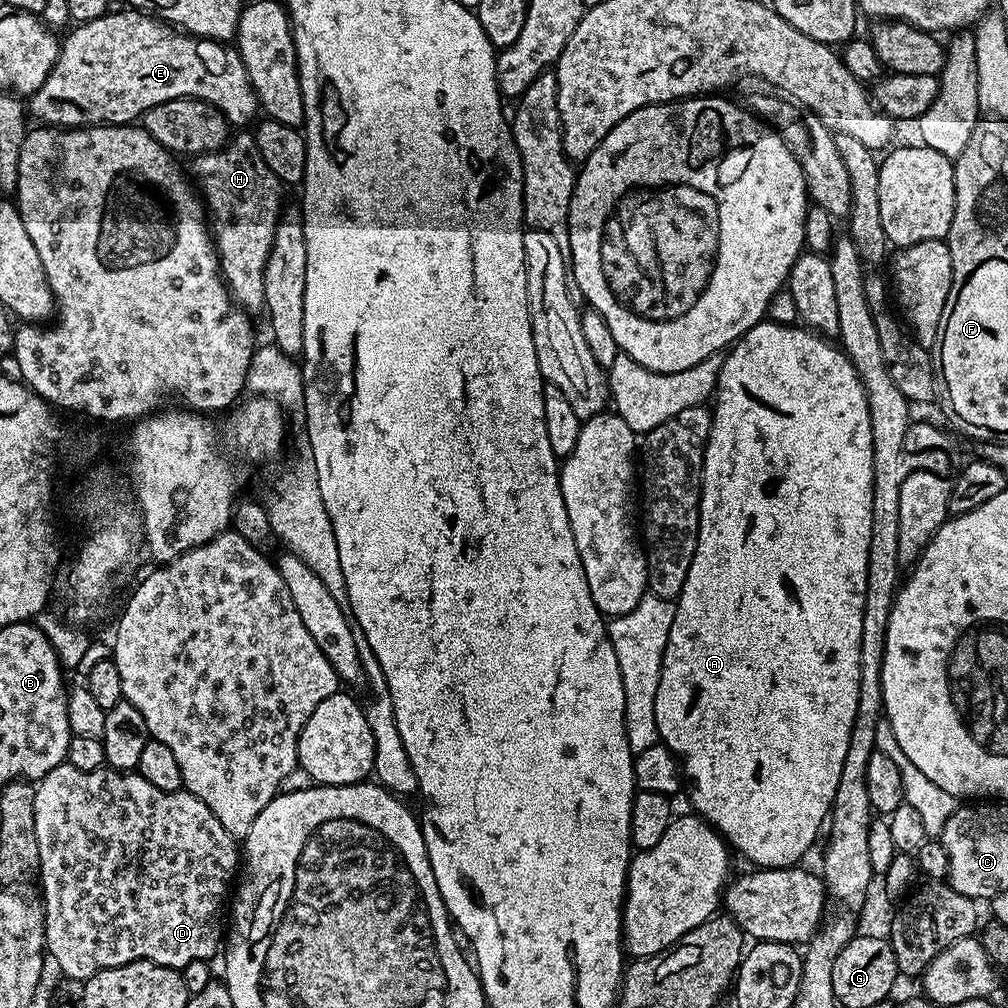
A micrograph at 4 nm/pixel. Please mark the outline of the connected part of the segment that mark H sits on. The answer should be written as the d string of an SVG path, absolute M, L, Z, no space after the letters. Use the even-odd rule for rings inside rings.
M248 134L248 136L233 135L224 147L219 148L217 152L203 152L200 156L191 157L190 164L192 164L192 172L190 168L190 176L194 181L195 187L198 189L199 195L202 197L207 215L210 217L210 231L212 239L216 246L216 254L220 258L220 275L223 276L225 284L228 286L228 295L232 297L233 301L239 307L243 308L249 314L258 313L264 306L264 270L266 268L266 258L272 249L274 242L274 230L276 223L280 221L280 214L282 211L282 203L280 204L280 191L282 185L280 179L274 174L274 170L270 170L270 166L266 166L265 160L262 159L262 154L258 154L258 146L256 145L255 135Z

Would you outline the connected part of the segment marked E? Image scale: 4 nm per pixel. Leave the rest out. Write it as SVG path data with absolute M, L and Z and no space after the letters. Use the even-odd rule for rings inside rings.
M109 10L103 16L77 23L75 25L76 29L68 37L63 37L60 46L60 57L56 60L56 65L50 70L46 82L42 82L42 86L38 86L38 90L33 92L30 97L31 115L33 112L40 119L37 121L41 125L54 128L86 128L97 124L130 124L139 121L146 110L171 100L205 100L206 103L213 104L228 119L229 125L232 126L248 123L251 125L257 119L256 112L259 113L261 111L260 102L256 99L256 92L252 89L252 83L246 74L246 66L235 47L218 40L206 40L198 36L189 36L187 32L181 32L180 29L173 28L165 20L157 20L156 17L149 16L146 12L135 10L123 11L115 12L115 10Z

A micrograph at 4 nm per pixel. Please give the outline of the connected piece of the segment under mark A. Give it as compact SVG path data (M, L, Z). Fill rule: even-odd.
M761 322L761 323L759 323L759 324L755 324L755 325L754 325L754 326L753 326L753 327L752 327L752 329L750 329L750 330L749 330L749 331L748 331L748 332L747 332L747 334L745 334L745 335L744 335L744 336L742 336L742 337L740 337L740 339L739 339L739 340L737 340L737 341L736 341L736 343L735 343L735 344L733 344L733 345L731 345L731 348L730 348L730 351L729 351L729 352L728 352L728 353L727 353L727 355L725 355L725 356L724 356L724 357L723 357L723 360L722 360L722 363L721 363L721 365L720 365L720 373L719 373L719 374L718 374L718 382L717 382L717 383L716 383L716 390L715 390L715 393L714 393L714 400L717 400L717 404L716 404L716 408L715 408L715 407L713 407L713 408L712 408L712 409L711 409L711 414L712 414L712 425L711 425L711 426L710 426L710 434L709 434L709 435L708 435L708 441L707 441L707 442L706 442L706 446L705 446L705 447L704 447L704 481L702 481L702 483L701 483L701 484L700 484L700 529L699 529L699 530L698 530L698 546L697 546L697 547L696 547L696 553L695 553L695 554L694 554L694 562L690 562L690 570L689 570L689 571L688 571L688 573L687 573L687 574L686 574L686 586L682 586L682 590L681 590L681 591L680 591L680 595L679 595L679 597L678 597L678 599L677 599L677 600L676 600L676 601L675 601L675 605L676 605L676 613L675 613L675 614L674 614L674 626L670 626L670 638L669 638L669 639L668 639L668 641L667 641L667 642L666 642L666 650L665 650L665 651L664 651L664 657L663 657L663 658L662 658L662 674L661 674L661 675L660 675L660 681L659 681L659 682L658 682L658 698L654 698L654 718L658 718L658 734L659 734L659 735L660 735L660 739L661 739L661 741L662 741L662 743L664 743L664 744L665 744L665 745L666 745L666 747L668 747L668 749L669 749L669 750L671 750L671 752L672 752L672 753L674 753L674 755L675 755L675 756L677 756L677 757L678 757L678 758L682 758L682 772L683 772L683 775L684 775L684 776L685 776L685 777L686 777L686 784L687 784L687 788L688 788L688 784L689 784L689 788L688 788L688 796L689 796L689 798L690 798L690 799L692 799L692 808L691 808L691 811L692 811L692 812L693 812L693 813L695 813L695 815L698 815L698 816L702 816L702 817L704 817L704 819L705 819L705 820L707 820L707 821L708 821L708 823L709 823L709 824L711 824L711 825L712 825L712 827L713 827L713 828L715 828L715 829L716 829L716 831L717 831L717 832L719 832L719 833L720 833L720 835L721 835L721 836L723 836L723 837L724 837L724 839L725 839L725 841L727 841L727 843L728 843L728 844L729 844L729 845L731 845L731 847L732 847L732 848L733 848L733 849L735 849L735 851L736 851L736 848L737 848L737 850L738 850L738 851L740 851L740 852L741 852L741 854L742 854L742 855L744 855L744 856L745 856L745 858L746 858L746 859L748 859L748 860L753 860L753 862L754 862L754 863L756 863L756 864L753 864L753 865L756 865L756 866L759 866L759 867L760 867L760 868L790 868L790 867L793 867L793 866L796 866L796 865L799 865L799 864L800 864L800 863L801 863L801 861L803 861L803 860L800 860L800 859L802 859L802 858L803 858L803 856L804 856L804 855L806 855L806 854L807 854L807 852L808 852L808 851L810 851L810 850L811 850L811 848L812 848L812 843L814 843L814 842L815 842L815 840L816 840L816 835L818 835L818 834L819 834L819 832L822 832L822 829L823 829L823 828L824 828L824 827L825 827L825 824L826 824L826 821L827 821L827 820L828 820L828 819L829 819L829 816L830 816L830 813L831 813L831 810L832 810L832 803L833 803L833 802L834 802L834 794L835 794L835 793L836 793L836 791L837 791L837 790L838 790L838 782L839 782L839 781L840 781L840 779L841 779L841 778L842 778L842 766L843 766L843 765L844 765L844 763L845 763L845 762L846 762L846 750L847 750L847 749L848 749L848 747L849 747L849 746L850 746L850 734L851 734L851 733L852 733L852 727L853 727L853 726L854 726L854 718L855 718L855 717L856 717L856 715L857 715L857 714L858 714L858 690L859 690L859 689L860 689L860 647L861 647L861 646L862 646L862 618L863 618L863 617L864 617L864 607L865 607L865 606L866 606L866 566L867 566L867 565L868 565L868 555L869 555L869 554L870 554L870 522L871 522L871 521L872 521L872 483L873 483L873 482L874 482L874 454L873 454L873 453L872 453L872 431L871 431L871 430L870 430L870 406L869 406L869 405L868 405L868 399L867 399L867 398L866 398L866 390L865 390L865 389L864 389L864 387L863 387L863 386L862 386L862 382L861 382L861 381L860 381L860 379L859 379L859 378L857 378L857 377L856 377L856 371L855 371L855 370L854 370L854 366L853 366L853 365L852 365L852 363L851 363L851 362L850 362L850 358L849 358L849 357L848 357L848 356L847 356L847 354L846 354L846 353L845 353L845 352L844 352L844 349L843 349L843 348L841 348L841 347L839 347L839 346L837 346L837 345L836 345L836 344L835 344L835 343L833 343L833 341L832 341L832 340L831 340L831 339L828 339L828 338L825 338L825 337L823 337L823 336L821 336L821 335L819 335L819 334L817 334L817 333L815 333L815 332L813 332L813 331L811 331L811 330L809 330L809 329L808 329L808 328L807 328L807 327L804 327L804 326L797 326L797 325L796 325L796 324L774 324L774 323L771 323L771 322Z

